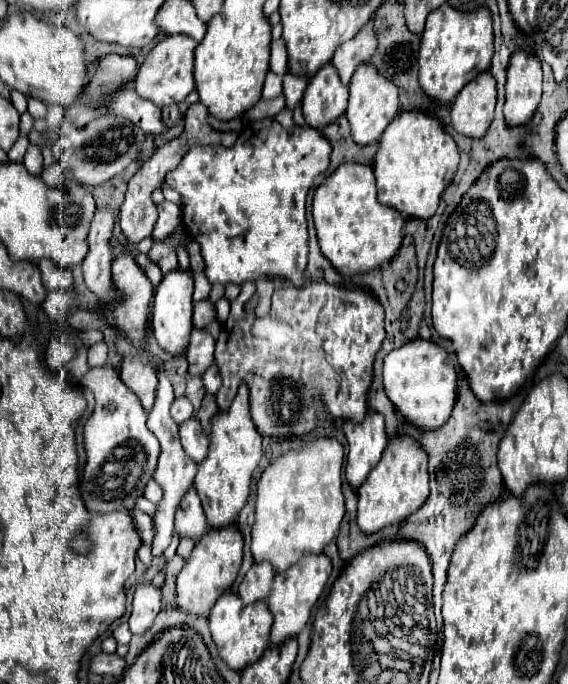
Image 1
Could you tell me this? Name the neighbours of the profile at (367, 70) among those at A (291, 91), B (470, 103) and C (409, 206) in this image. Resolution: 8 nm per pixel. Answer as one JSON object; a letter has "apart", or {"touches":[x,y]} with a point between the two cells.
{"A":"apart","B":"apart","C":{"touches":[387,127]}}

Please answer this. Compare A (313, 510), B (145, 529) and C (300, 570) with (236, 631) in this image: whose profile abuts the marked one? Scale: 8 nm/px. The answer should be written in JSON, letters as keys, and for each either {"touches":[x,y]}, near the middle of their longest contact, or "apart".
{"A":{"touches":[249,603]},"B":"apart","C":{"touches":[272,622]}}

